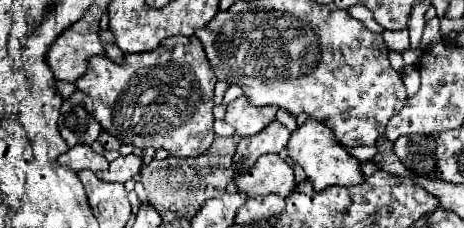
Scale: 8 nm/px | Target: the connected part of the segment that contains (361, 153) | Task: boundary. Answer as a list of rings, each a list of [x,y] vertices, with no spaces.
[[[357,146],[357,148],[345,148],[347,152],[351,152],[353,158],[365,162],[365,160],[373,160],[373,156],[377,154],[375,146]]]

